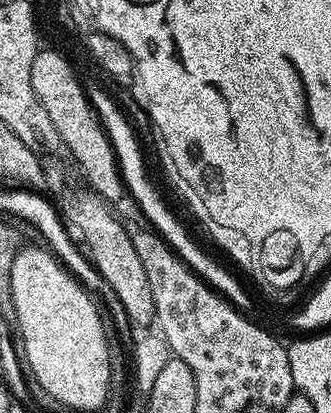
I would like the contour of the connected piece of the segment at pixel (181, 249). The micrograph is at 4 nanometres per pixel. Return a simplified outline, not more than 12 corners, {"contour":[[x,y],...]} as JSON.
{"contour":[[100,88],[87,89],[130,196],[169,248],[211,287],[232,280],[188,237],[144,173],[136,136]]}

